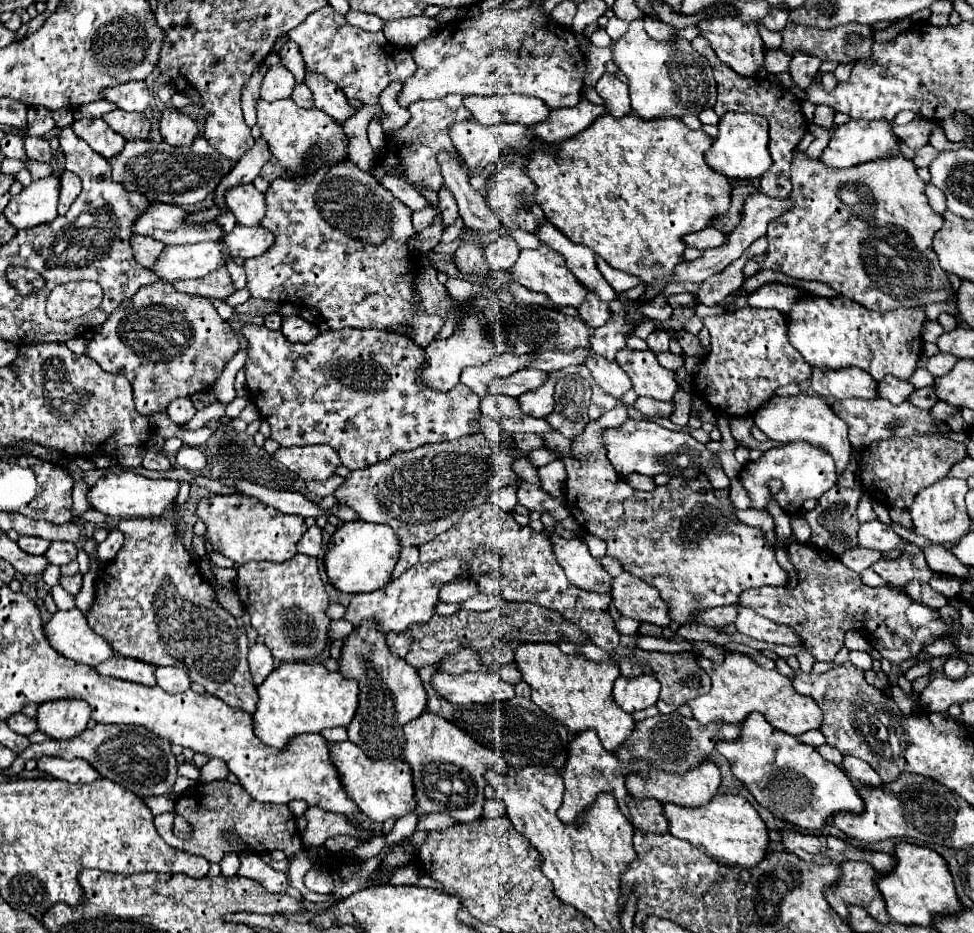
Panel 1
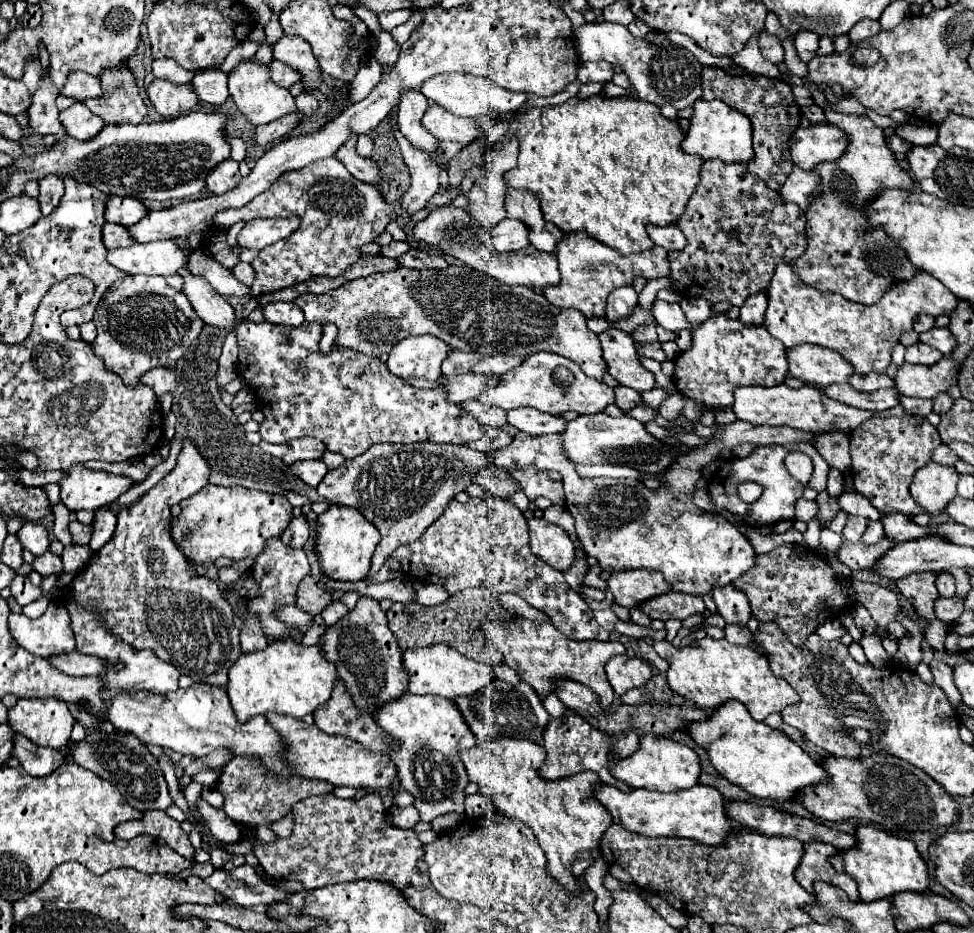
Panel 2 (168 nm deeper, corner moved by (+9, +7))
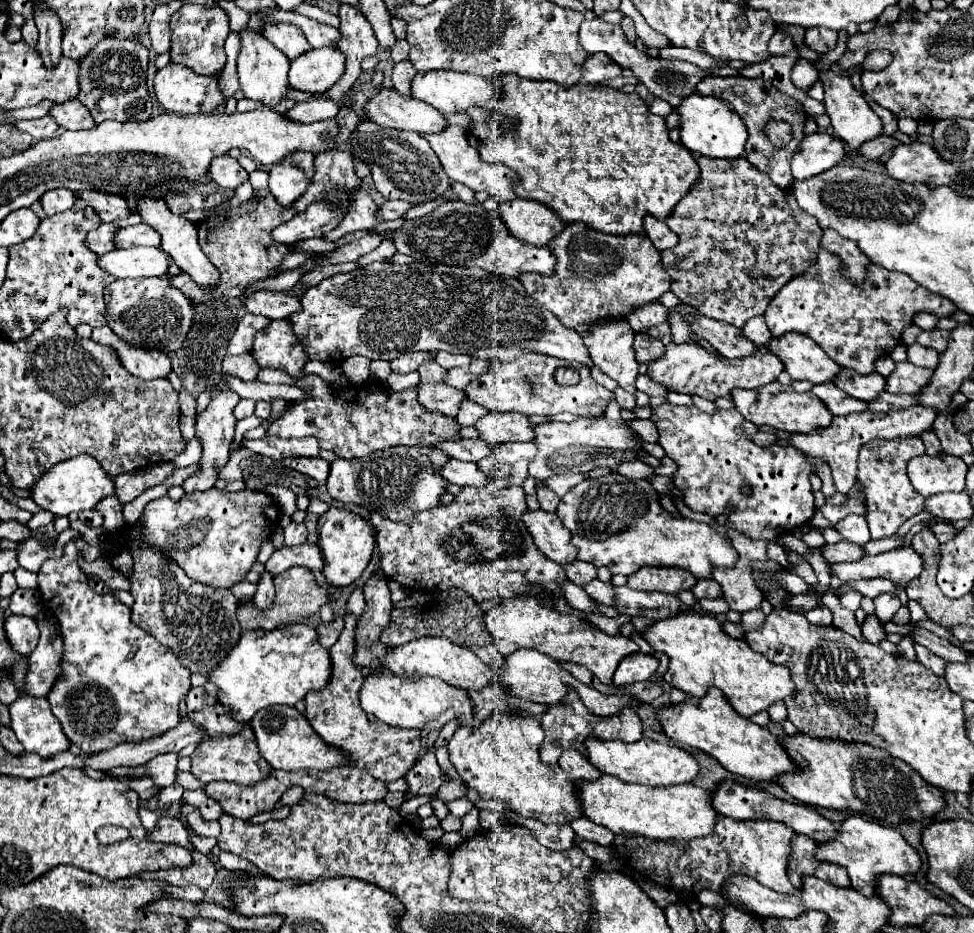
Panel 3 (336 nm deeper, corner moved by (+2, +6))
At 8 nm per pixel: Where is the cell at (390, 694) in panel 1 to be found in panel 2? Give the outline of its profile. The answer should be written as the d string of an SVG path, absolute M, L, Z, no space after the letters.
M360 597L354 611L328 627L320 645L326 659L336 665L338 677L344 679L360 711L370 711L376 715L380 705L398 699L406 691L408 679L404 679L404 665L400 663L402 651L388 627L386 613L380 609L376 599Z

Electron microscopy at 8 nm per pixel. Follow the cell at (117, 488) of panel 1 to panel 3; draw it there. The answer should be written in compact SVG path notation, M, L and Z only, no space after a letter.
M79 454L71 460L55 464L55 468L45 472L31 490L31 498L43 510L53 512L55 516L67 516L69 512L93 510L95 504L99 504L99 500L113 494L115 494L113 478L107 472L103 472L103 466L93 456L87 456L87 454Z

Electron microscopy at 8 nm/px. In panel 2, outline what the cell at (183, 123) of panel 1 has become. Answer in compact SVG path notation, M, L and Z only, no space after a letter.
M152 79L146 93L156 111L164 115L164 119L174 119L178 115L184 115L198 105L198 95L194 93L190 83L176 85L166 79Z

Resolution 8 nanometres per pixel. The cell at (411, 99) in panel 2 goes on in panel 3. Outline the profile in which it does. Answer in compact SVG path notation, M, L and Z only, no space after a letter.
M409 60L395 64L393 68L393 88L401 94L401 96L411 96L411 80L415 78L417 70L413 68L413 64Z

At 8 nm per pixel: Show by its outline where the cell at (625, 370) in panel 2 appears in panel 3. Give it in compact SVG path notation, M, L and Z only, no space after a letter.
M625 320L615 324L599 324L583 334L591 360L623 390L635 394L639 364L633 356L633 330Z

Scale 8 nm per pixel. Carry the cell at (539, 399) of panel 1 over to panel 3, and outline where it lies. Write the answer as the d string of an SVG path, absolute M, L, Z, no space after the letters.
M527 354L511 362L493 360L491 370L467 386L467 396L485 406L489 412L521 412L527 416L553 416L559 412L571 412L575 416L601 416L607 404L615 398L613 392L599 386L589 368L583 364L573 364L581 376L575 386L561 386L555 380L555 370L569 366L569 360L559 360L543 354Z

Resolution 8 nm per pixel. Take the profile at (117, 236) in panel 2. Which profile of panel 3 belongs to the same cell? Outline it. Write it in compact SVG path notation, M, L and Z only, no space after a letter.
M101 224L97 230L91 230L87 234L87 246L97 252L99 256L105 252L115 250L115 232L119 232L117 226L113 224Z

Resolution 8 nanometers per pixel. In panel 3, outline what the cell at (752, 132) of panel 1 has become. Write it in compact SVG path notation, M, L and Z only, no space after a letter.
M693 94L677 106L677 112L681 114L681 142L693 154L709 158L743 156L743 148L747 144L747 126L743 124L741 116L731 112L731 108L723 100Z

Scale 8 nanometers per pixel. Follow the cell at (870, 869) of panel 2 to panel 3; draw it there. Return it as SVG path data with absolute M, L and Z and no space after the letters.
M861 816L847 818L841 828L839 836L835 840L823 842L817 848L815 854L821 862L835 862L839 866L845 866L851 878L851 888L861 892L863 896L877 894L877 882L883 874L895 874L895 876L915 876L921 868L921 856L919 852L907 844L907 840L893 828L863 820Z

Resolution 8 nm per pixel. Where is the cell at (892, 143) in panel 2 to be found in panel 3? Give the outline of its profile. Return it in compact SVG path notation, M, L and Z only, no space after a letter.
M881 134L879 138L865 142L865 144L859 148L859 154L863 154L865 158L881 158L887 150L893 150L893 148L897 148L899 144L901 144L901 142L895 140L893 136Z

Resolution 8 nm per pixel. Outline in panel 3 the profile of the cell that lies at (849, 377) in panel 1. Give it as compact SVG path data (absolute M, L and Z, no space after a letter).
M787 334L773 338L767 348L775 352L783 364L785 372L793 380L809 380L813 384L831 382L839 374L839 364L835 364L811 338L803 334Z

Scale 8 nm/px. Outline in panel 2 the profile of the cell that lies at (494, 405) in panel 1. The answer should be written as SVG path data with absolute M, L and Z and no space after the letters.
M468 399L464 403L460 403L462 411L466 411L470 417L474 417L478 423L482 425L490 425L492 429L506 425L506 411L498 409L498 407L484 407L482 403L476 403L476 399Z

